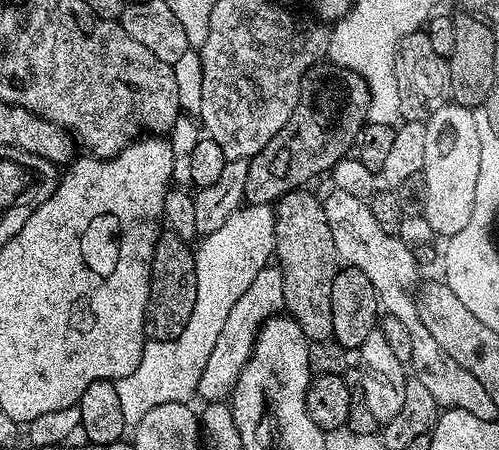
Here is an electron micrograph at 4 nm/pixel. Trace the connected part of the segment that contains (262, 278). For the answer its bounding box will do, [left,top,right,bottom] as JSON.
[197,265,285,403]

